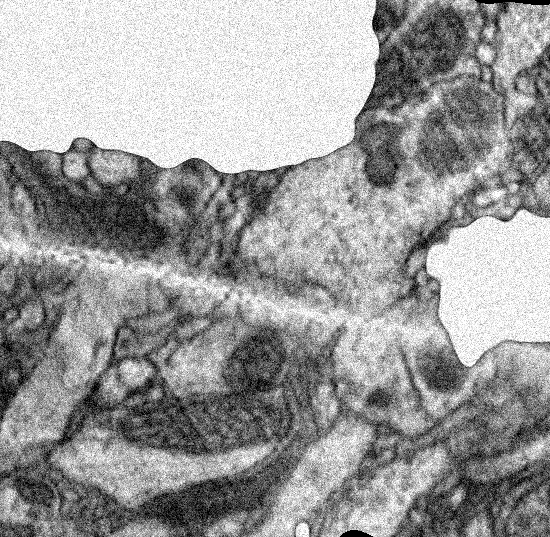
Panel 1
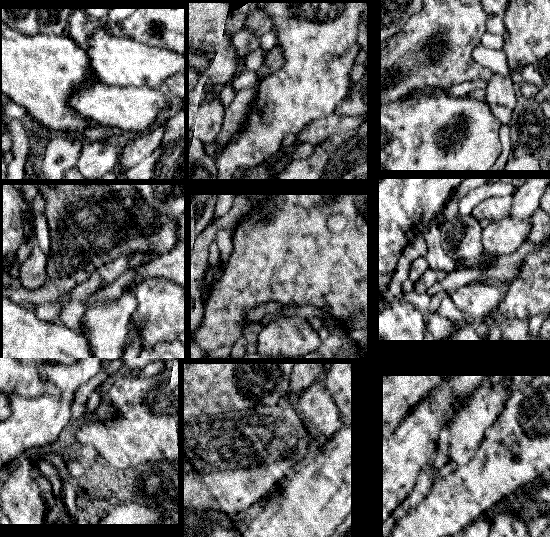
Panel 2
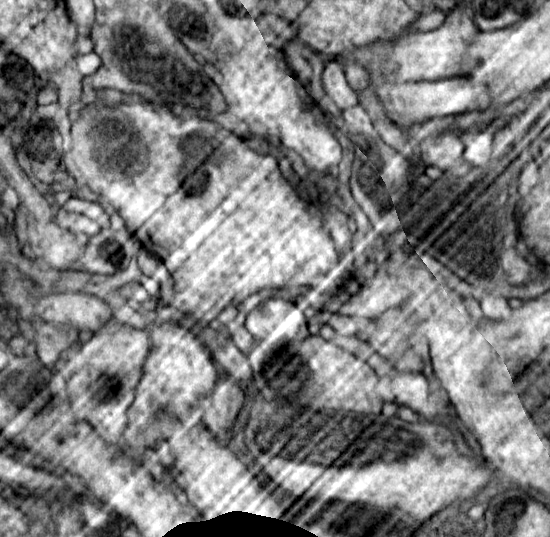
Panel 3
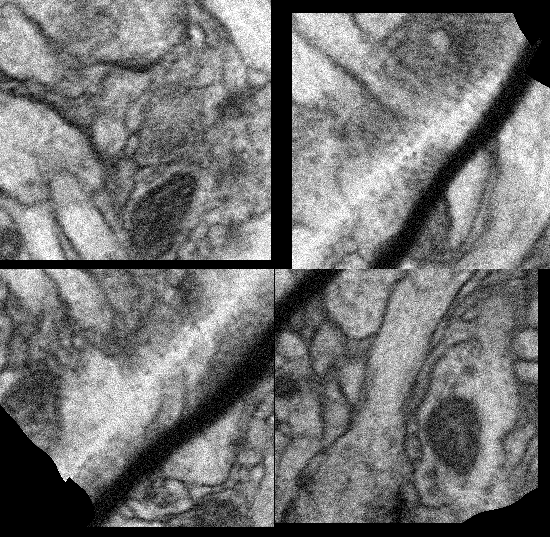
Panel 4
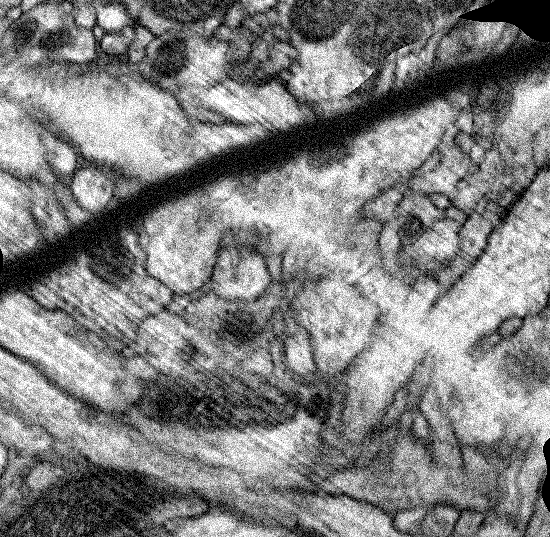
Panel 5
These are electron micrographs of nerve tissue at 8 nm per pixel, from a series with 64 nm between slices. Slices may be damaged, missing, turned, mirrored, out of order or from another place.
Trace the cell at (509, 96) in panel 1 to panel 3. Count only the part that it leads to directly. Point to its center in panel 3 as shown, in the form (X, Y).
(54, 113)

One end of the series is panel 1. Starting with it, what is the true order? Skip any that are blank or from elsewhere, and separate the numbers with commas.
1, 3, 2, 4, 5

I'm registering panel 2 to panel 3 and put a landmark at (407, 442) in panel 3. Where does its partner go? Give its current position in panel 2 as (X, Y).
(147, 399)

